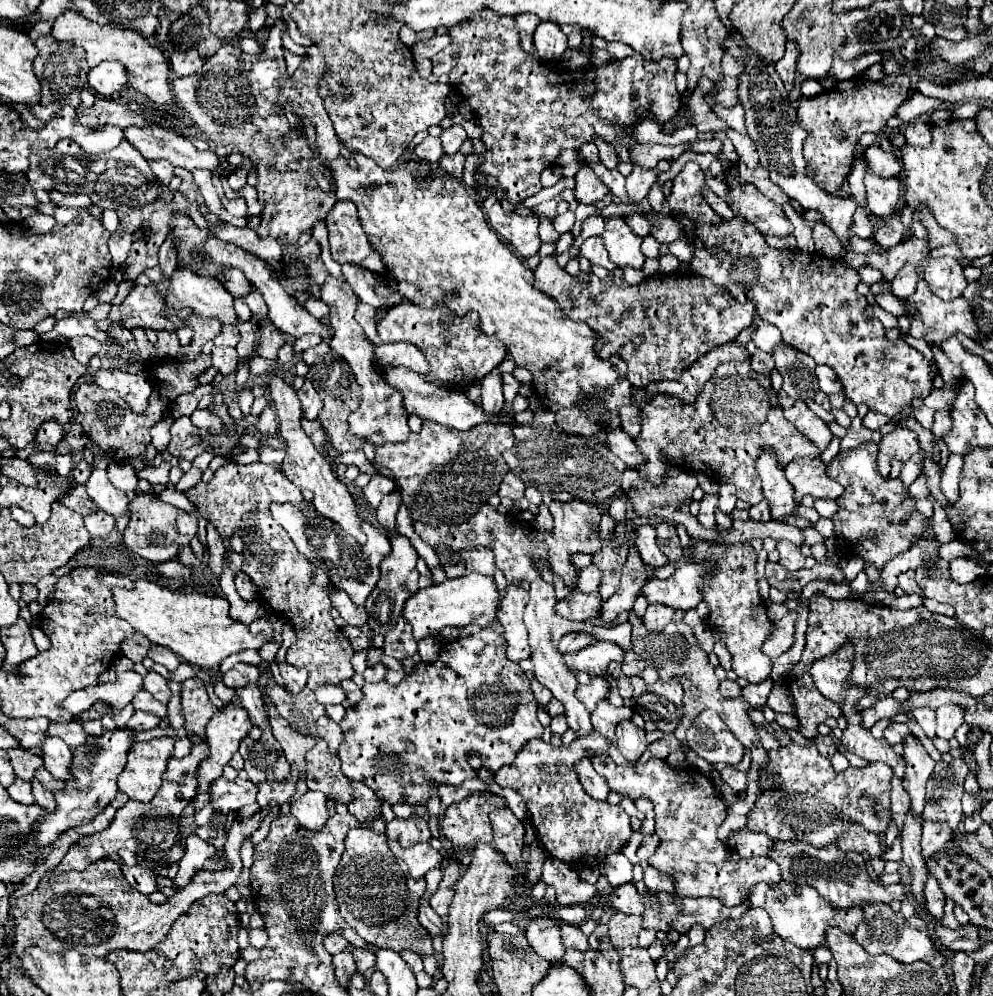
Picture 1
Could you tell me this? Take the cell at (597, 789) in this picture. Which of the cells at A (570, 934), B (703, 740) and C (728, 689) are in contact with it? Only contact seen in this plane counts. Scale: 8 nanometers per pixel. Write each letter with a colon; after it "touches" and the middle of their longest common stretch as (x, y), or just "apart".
A: apart
B: apart
C: apart

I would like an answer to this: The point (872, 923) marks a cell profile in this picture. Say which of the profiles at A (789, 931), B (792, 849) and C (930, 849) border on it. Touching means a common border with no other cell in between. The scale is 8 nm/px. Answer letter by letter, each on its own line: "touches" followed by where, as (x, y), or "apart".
A: touches (861, 922)
B: touches (874, 903)
C: apart

